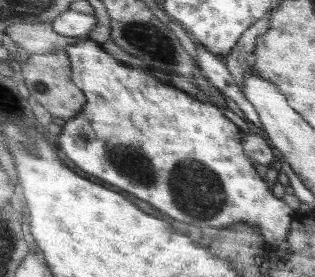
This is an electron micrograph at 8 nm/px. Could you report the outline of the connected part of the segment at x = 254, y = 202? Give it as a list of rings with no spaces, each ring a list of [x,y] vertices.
[[[88,37],[79,38],[78,43],[68,45],[64,51],[71,59],[72,82],[84,91],[88,101],[84,115],[63,122],[58,141],[70,161],[86,173],[148,201],[172,219],[198,227],[212,227],[212,231],[236,222],[256,226],[278,257],[288,255],[291,245],[287,239],[294,211],[268,191],[268,185],[256,173],[250,158],[242,153],[238,127],[220,113],[218,106],[196,101],[180,88],[160,83],[152,75],[144,75],[149,73],[148,69],[128,66]]]

